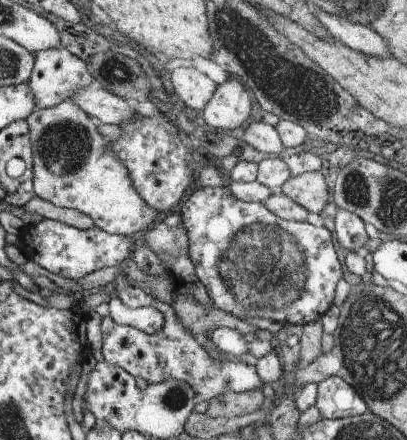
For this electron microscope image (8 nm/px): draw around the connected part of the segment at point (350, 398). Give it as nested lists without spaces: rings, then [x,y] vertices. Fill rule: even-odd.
[[[329,376],[318,385],[318,400],[315,406],[323,419],[343,419],[368,411],[359,394],[339,376]]]

